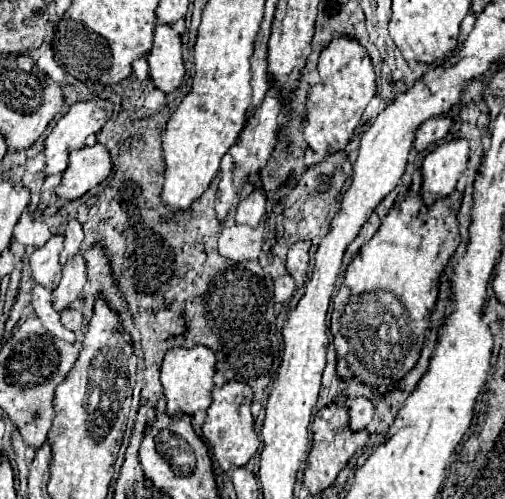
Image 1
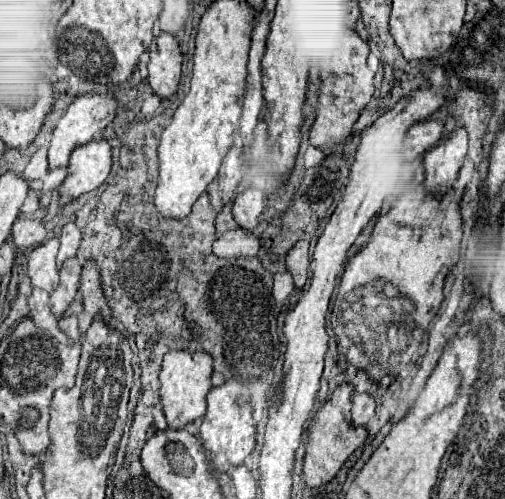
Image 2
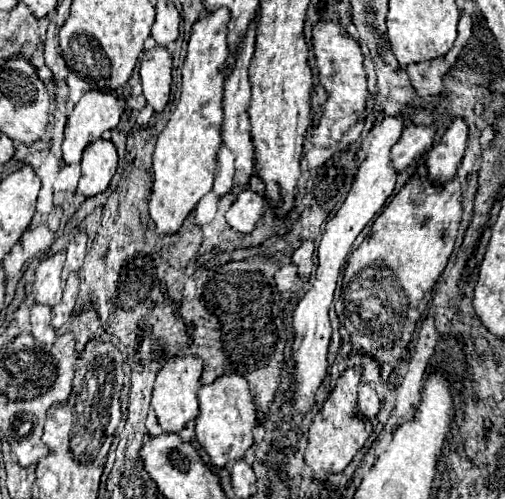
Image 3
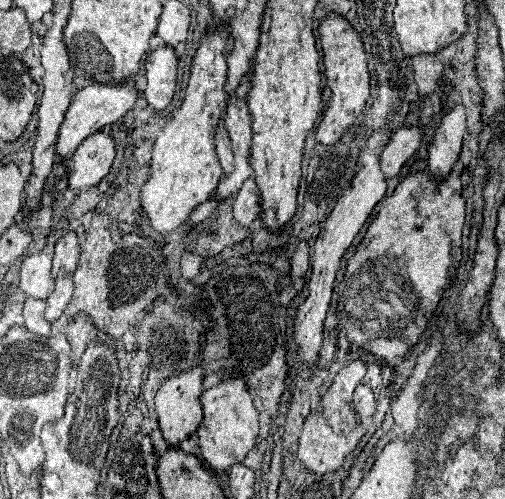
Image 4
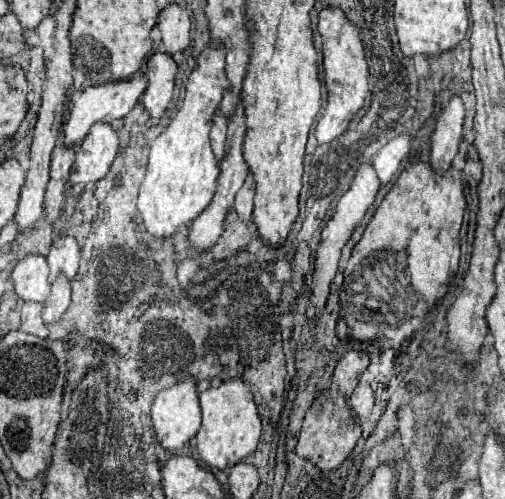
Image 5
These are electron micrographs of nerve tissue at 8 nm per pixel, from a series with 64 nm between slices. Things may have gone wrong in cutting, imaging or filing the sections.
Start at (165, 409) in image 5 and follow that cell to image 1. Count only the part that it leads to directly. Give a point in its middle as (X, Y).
(188, 373)

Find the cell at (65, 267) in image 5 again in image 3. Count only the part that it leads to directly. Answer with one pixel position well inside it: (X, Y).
(77, 249)

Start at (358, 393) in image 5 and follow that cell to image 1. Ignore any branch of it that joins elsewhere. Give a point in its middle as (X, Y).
(362, 411)

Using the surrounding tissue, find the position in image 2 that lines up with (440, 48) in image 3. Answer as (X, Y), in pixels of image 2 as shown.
(445, 39)

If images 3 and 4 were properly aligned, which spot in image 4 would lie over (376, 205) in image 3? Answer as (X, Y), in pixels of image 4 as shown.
(372, 207)

